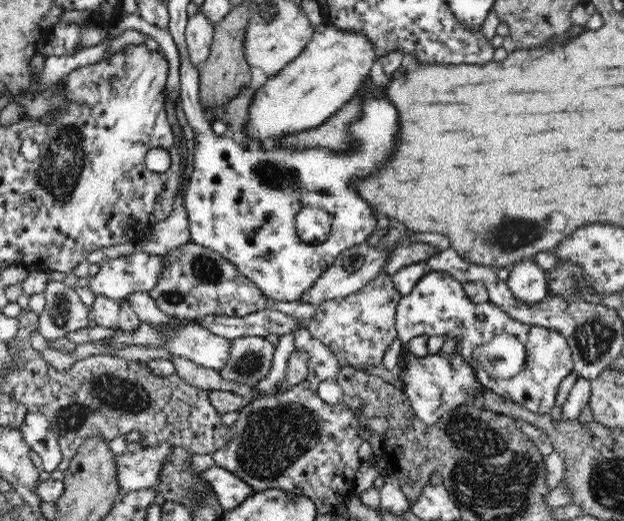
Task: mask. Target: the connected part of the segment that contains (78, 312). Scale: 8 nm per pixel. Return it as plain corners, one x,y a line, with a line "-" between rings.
52,280
47,283
44,295
46,301
38,315
38,328
47,340
56,340
88,325
90,306
80,300
75,288

